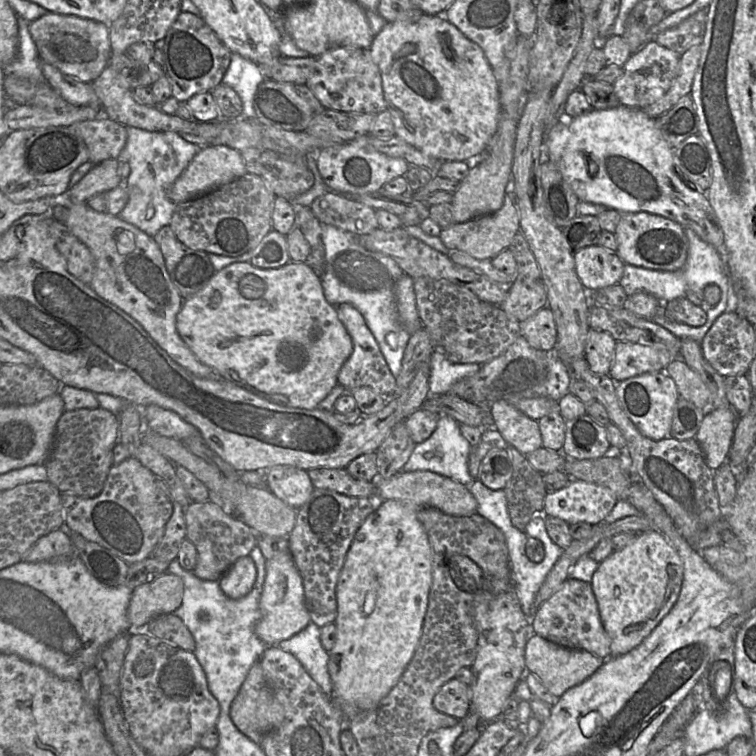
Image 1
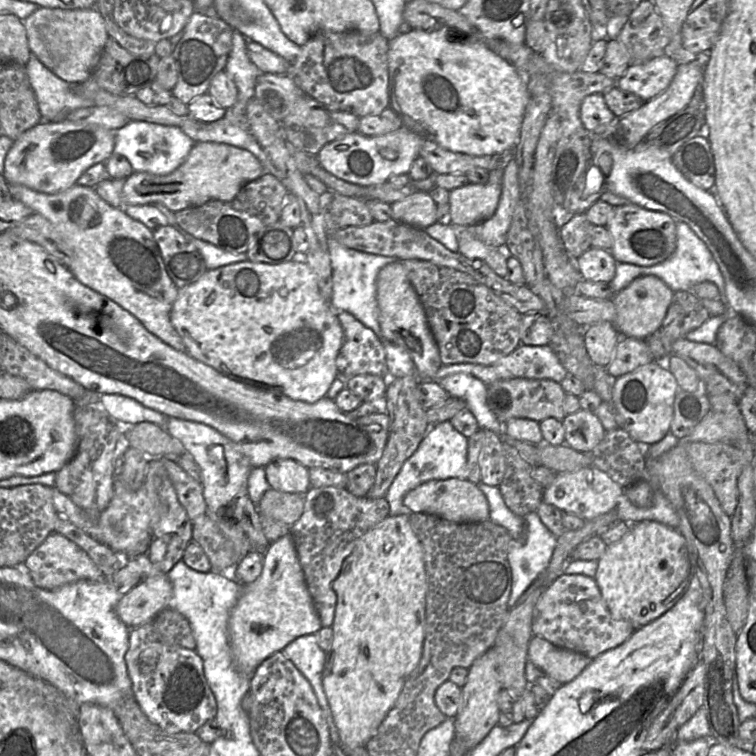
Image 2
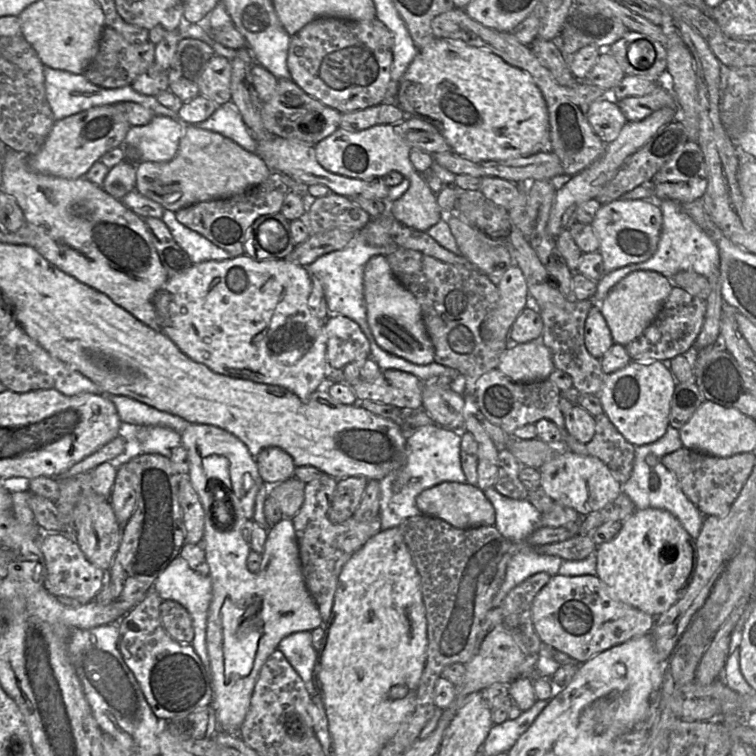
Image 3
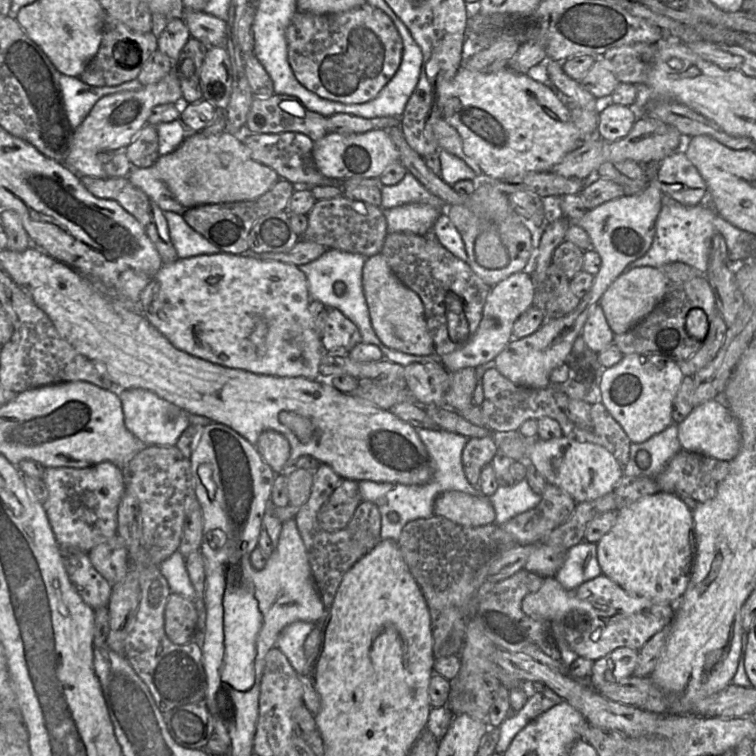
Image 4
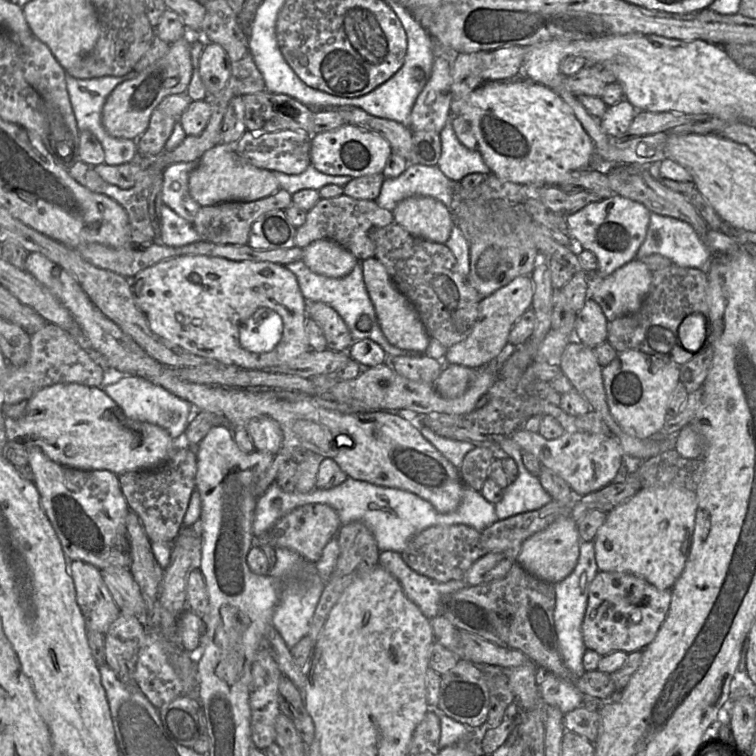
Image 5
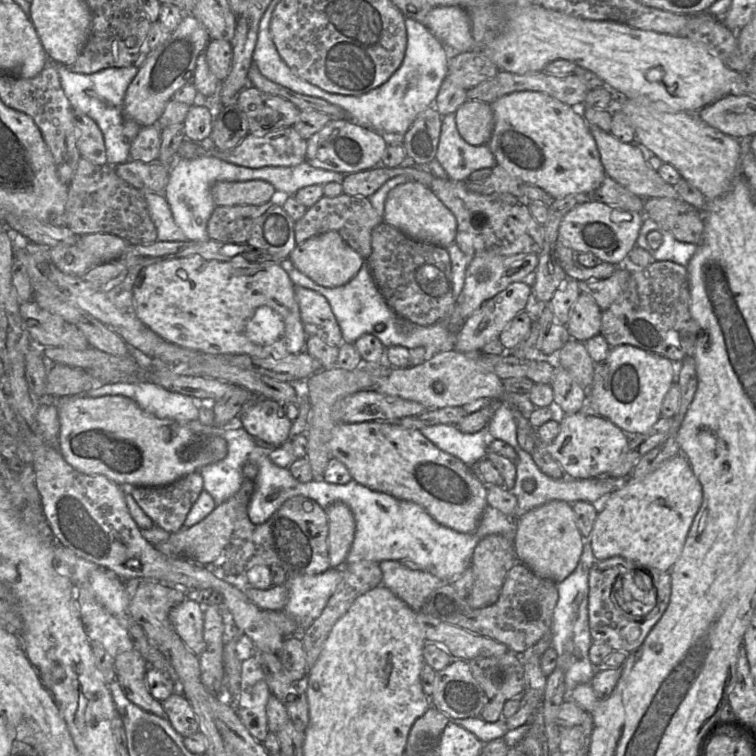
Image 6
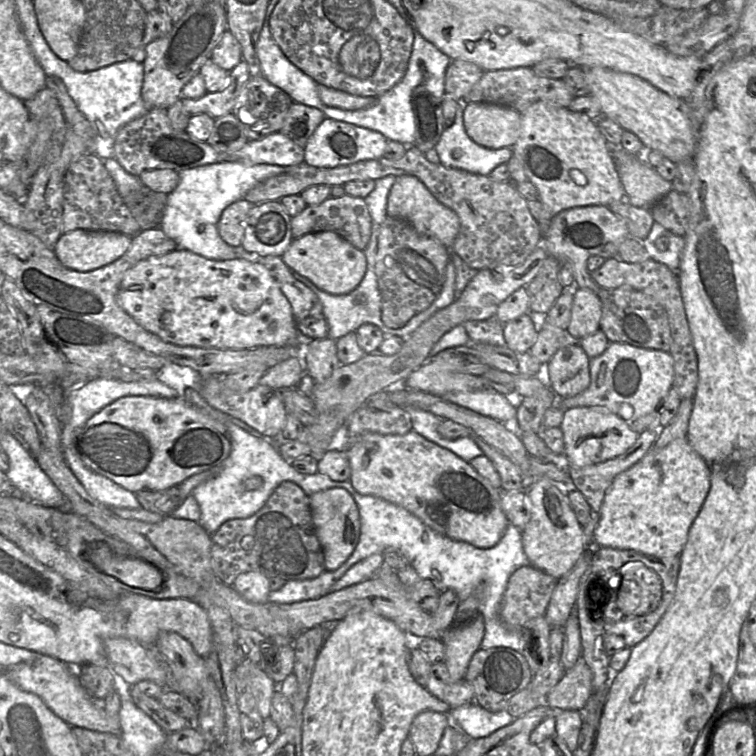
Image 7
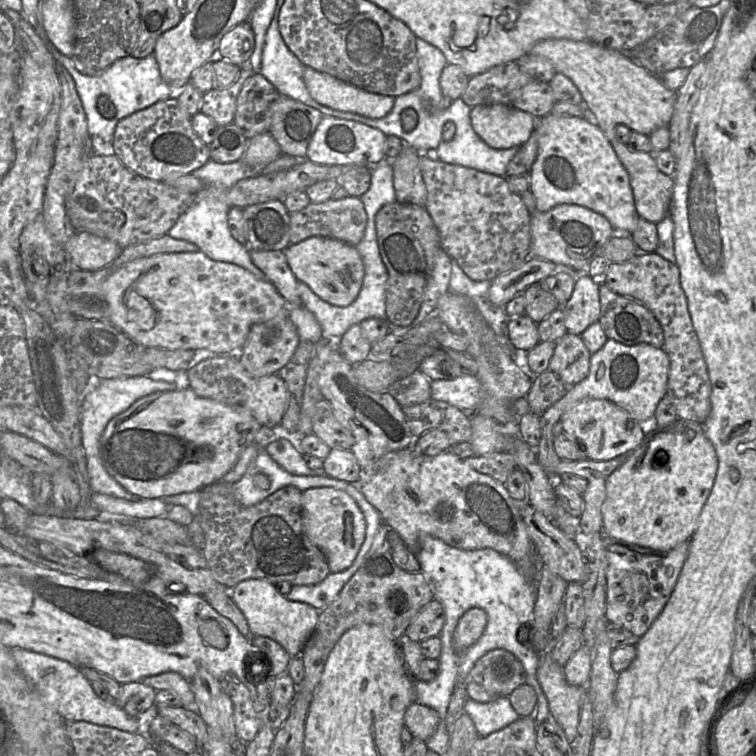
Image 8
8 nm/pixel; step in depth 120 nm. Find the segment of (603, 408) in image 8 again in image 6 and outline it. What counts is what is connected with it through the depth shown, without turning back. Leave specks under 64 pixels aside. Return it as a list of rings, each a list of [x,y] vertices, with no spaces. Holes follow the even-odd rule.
[[[580,411],[559,417],[560,431],[551,443],[544,443],[536,432],[536,446],[545,449],[561,466],[565,475],[575,479],[606,476],[629,443],[629,435],[610,420],[592,412]]]

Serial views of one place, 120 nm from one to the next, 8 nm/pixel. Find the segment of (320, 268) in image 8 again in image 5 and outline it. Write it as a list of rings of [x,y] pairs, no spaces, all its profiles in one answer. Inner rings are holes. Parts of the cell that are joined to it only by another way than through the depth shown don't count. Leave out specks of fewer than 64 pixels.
[[[319,239],[304,247],[301,260],[312,272],[330,278],[342,278],[360,263],[350,251],[329,239]]]

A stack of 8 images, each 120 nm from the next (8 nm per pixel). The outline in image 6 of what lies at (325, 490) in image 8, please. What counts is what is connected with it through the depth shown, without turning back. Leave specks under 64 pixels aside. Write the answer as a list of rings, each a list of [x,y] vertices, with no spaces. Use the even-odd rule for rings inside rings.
[[[343,502],[325,508],[328,518],[328,555],[331,568],[343,567],[355,534],[355,519]]]

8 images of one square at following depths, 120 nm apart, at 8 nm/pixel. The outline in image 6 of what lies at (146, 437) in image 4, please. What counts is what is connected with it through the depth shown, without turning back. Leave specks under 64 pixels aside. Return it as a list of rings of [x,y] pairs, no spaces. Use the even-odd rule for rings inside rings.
[[[129,381],[105,384],[84,395],[90,397],[124,396],[134,400],[144,411],[158,417],[188,423],[199,419],[197,400],[171,392],[149,381]]]

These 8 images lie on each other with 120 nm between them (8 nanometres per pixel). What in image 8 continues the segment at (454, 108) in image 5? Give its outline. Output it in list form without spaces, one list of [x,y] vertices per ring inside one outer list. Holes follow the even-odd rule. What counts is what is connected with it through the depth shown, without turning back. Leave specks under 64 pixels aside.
[[[551,113],[537,118],[538,154],[529,174],[530,190],[536,198],[536,208],[547,212],[559,204],[587,207],[608,219],[616,233],[631,234],[640,218],[627,170],[600,127],[584,117],[556,116]]]

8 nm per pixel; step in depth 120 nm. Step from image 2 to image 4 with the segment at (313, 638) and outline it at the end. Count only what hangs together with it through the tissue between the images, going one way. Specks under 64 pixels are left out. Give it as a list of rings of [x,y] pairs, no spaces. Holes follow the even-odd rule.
[[[295,621],[287,625],[279,634],[276,647],[286,656],[294,670],[308,675],[313,663],[309,663],[304,652],[304,642],[315,624]]]

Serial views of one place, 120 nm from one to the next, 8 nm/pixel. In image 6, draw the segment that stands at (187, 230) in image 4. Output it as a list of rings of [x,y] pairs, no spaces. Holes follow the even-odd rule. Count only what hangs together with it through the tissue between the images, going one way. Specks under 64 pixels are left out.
[[[145,190],[144,197],[149,215],[157,231],[157,241],[186,241],[186,236],[173,219],[164,195]]]

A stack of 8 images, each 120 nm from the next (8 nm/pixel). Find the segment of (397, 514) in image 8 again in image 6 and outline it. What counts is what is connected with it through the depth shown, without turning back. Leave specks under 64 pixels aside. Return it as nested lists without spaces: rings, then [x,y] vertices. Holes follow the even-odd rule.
[[[366,421],[338,423],[329,444],[332,457],[342,462],[353,480],[374,491],[422,506],[439,524],[461,533],[476,530],[487,503],[487,486],[460,459],[435,446],[417,429],[407,429],[395,422]]]

